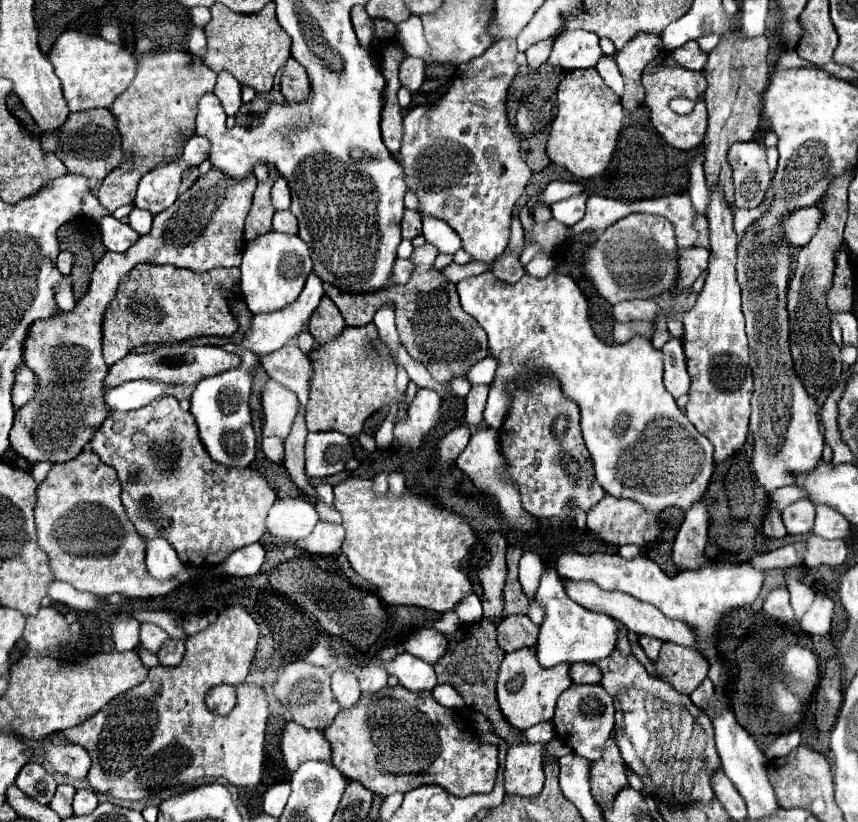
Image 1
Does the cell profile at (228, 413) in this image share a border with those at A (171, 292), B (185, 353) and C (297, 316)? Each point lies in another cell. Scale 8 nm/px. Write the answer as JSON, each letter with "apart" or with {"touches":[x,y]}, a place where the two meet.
{"A":"apart","B":{"touches":[219,372]},"C":{"touches":[252,353]}}

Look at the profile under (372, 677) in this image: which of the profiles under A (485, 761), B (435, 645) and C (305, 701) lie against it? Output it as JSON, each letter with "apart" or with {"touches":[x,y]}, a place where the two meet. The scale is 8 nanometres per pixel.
{"A":{"touches":[375,690]},"B":"apart","C":"apart"}

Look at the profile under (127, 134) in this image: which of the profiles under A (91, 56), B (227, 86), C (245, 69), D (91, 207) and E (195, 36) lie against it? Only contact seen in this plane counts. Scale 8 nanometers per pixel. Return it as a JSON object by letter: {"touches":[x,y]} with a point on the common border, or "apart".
{"A":{"touches":[129,84]},"B":{"touches":[215,81]},"C":{"touches":[208,66]},"D":{"touches":[100,203]},"E":{"touches":[194,54]}}

